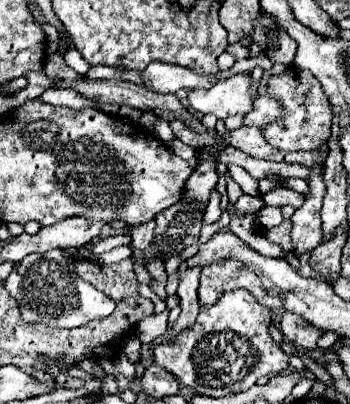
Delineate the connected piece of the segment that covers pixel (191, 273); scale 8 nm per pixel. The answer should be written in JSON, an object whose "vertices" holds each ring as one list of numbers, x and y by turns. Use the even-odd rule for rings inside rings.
{"vertices":[[188,268,180,274,180,286,178,286,178,296,180,296,180,316,174,324,170,324,168,328,168,336,162,340,164,342,172,342,172,338,176,338,176,334,188,330,188,326,192,326,192,322,196,322,196,314,200,312,200,302,198,302,198,278,200,278,200,268]]}

